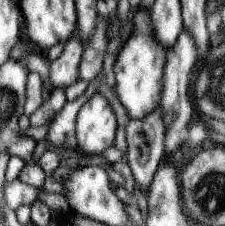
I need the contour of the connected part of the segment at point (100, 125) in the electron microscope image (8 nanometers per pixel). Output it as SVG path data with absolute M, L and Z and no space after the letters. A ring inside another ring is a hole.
M94 93L78 110L75 124L76 150L84 155L100 155L113 144L117 122L107 98L100 93Z

